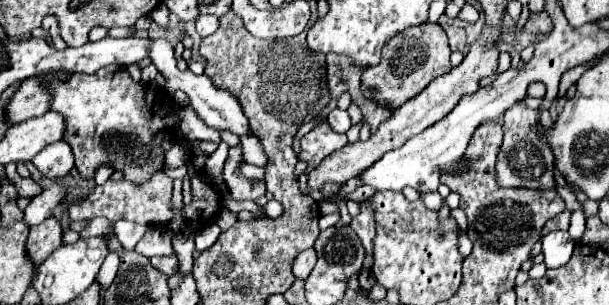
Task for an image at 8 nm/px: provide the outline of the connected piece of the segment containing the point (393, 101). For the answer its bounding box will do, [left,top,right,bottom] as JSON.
[360,22,452,112]

